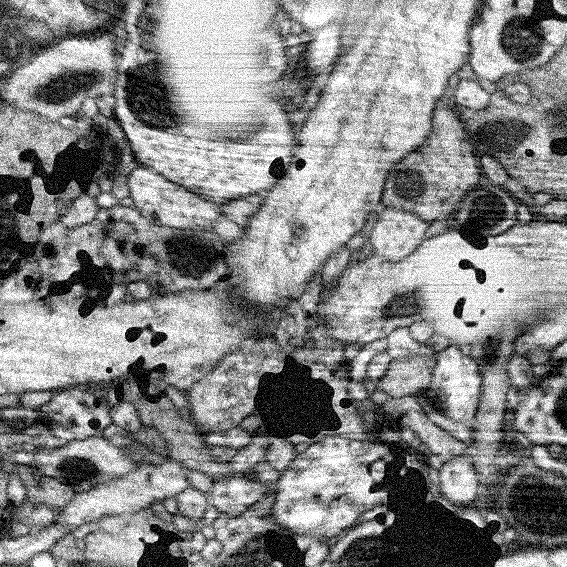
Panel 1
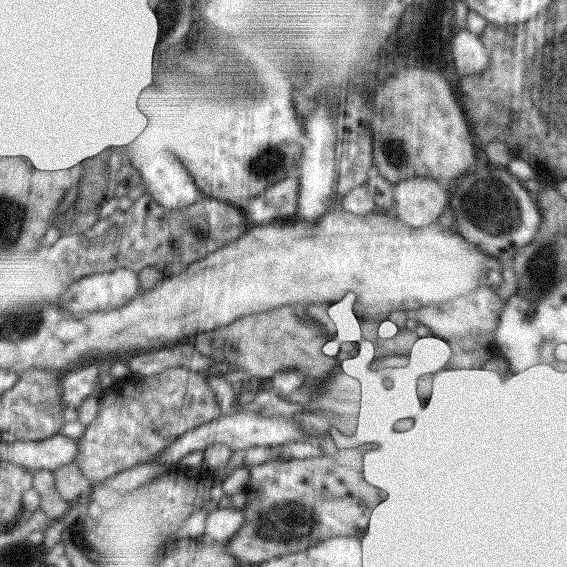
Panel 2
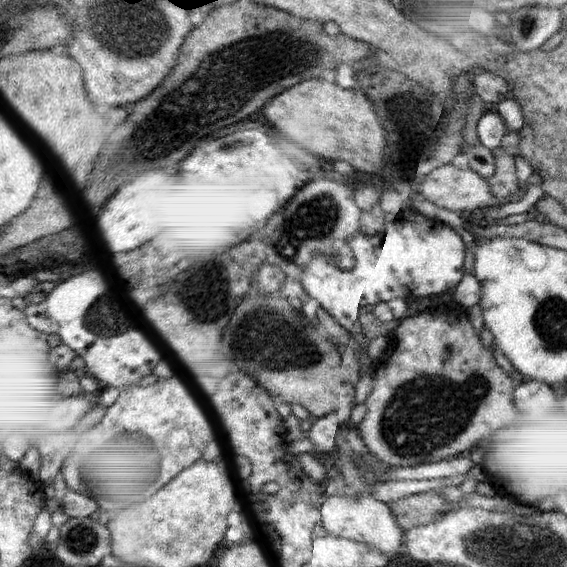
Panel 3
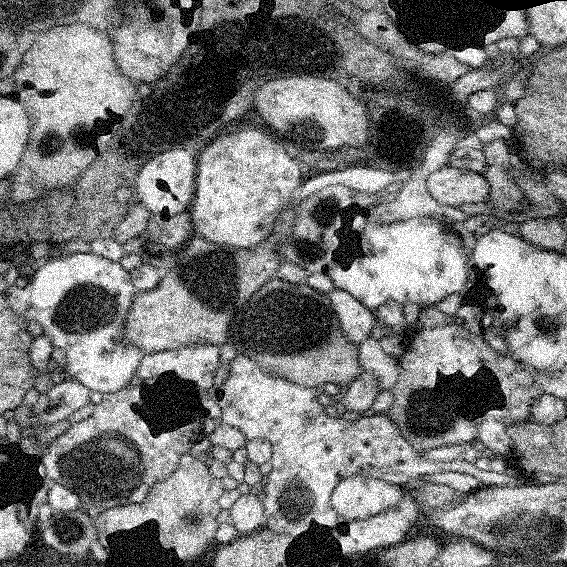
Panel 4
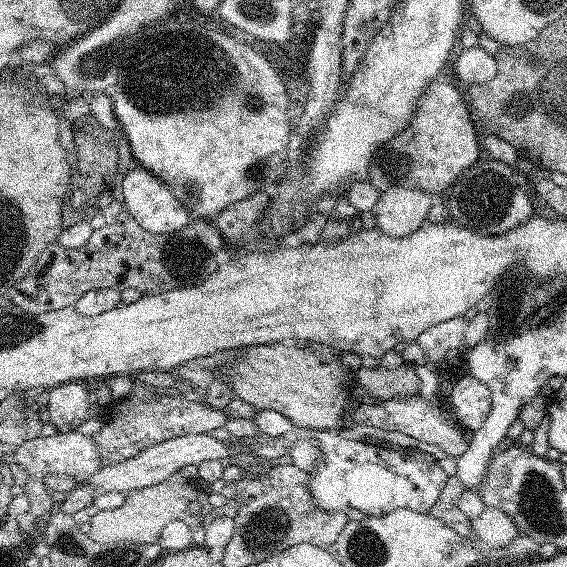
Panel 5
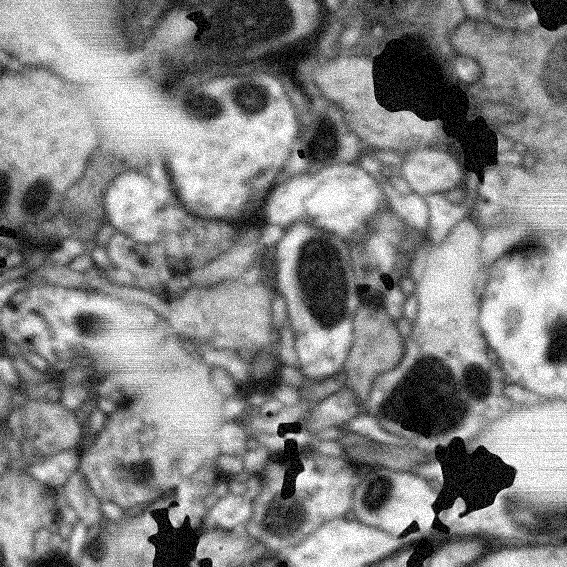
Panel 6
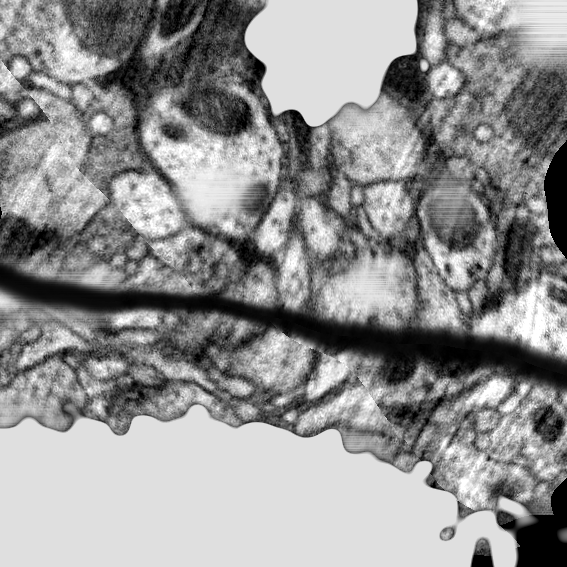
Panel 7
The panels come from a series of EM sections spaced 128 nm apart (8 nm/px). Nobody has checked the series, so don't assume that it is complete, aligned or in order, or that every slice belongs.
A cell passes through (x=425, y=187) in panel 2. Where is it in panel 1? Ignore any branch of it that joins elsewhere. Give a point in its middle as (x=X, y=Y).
(x=395, y=233)

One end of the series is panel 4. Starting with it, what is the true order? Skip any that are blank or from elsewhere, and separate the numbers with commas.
4, 3, 6, 7, 2, 5, 1

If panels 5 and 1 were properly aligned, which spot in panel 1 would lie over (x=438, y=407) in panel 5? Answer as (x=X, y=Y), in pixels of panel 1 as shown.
(x=430, y=398)

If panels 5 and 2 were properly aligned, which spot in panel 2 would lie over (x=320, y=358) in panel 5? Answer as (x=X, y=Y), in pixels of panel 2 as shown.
(x=316, y=318)

